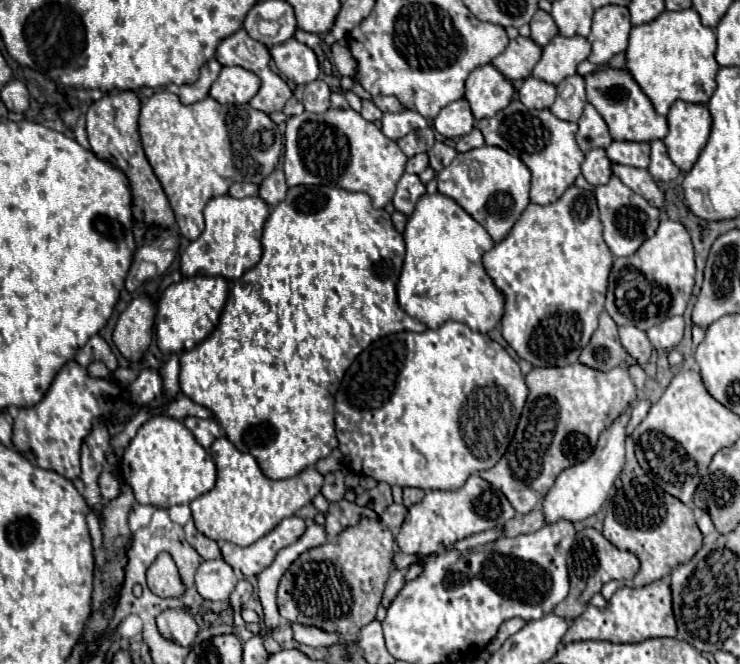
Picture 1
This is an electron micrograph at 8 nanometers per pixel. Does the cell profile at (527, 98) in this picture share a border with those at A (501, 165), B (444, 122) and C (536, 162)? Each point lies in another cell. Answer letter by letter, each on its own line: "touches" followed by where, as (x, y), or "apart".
A: apart
B: apart
C: touches (532, 108)

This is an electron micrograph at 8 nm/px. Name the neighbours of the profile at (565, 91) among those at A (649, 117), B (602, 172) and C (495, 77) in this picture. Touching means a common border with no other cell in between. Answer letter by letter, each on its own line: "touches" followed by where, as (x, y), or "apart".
A: touches (584, 90)
B: apart
C: apart

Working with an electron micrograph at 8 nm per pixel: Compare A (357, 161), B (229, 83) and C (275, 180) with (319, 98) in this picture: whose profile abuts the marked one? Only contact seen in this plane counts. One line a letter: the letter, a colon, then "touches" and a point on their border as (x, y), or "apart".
A: touches (317, 113)
B: apart
C: apart

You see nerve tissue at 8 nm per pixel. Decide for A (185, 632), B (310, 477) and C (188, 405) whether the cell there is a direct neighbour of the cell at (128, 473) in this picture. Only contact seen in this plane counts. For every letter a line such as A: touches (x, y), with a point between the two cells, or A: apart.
A: apart
B: touches (215, 479)
C: touches (173, 417)

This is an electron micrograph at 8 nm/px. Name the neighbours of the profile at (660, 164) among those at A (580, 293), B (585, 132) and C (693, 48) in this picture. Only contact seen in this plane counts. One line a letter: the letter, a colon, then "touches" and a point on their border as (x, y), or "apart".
A: apart
B: apart
C: apart

